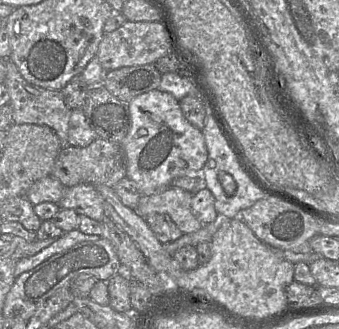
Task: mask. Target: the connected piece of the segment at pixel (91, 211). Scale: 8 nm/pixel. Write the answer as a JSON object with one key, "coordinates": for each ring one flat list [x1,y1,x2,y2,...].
{"coordinates":[[78,184,73,187,65,187,58,205,60,209,73,209,79,215,88,216,99,222,102,222,105,217,102,198,91,184]]}

